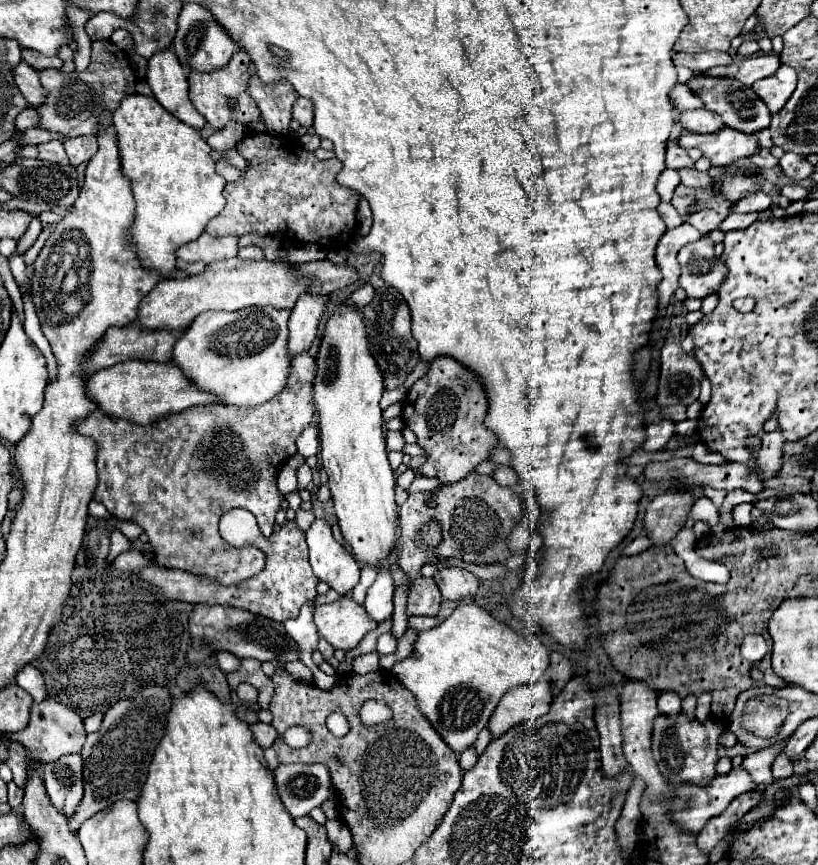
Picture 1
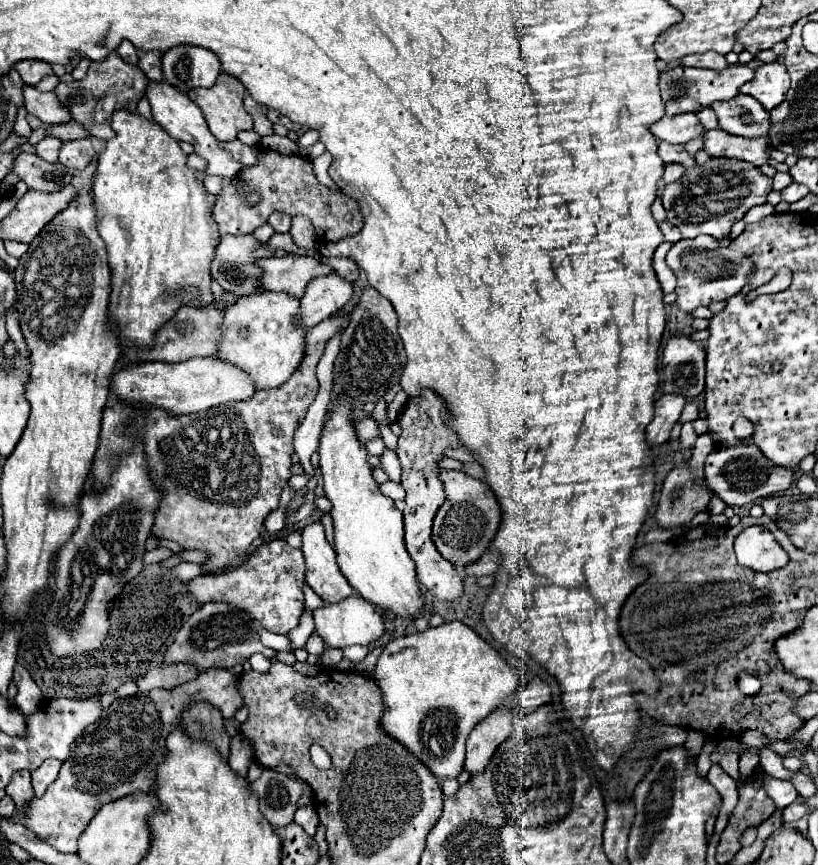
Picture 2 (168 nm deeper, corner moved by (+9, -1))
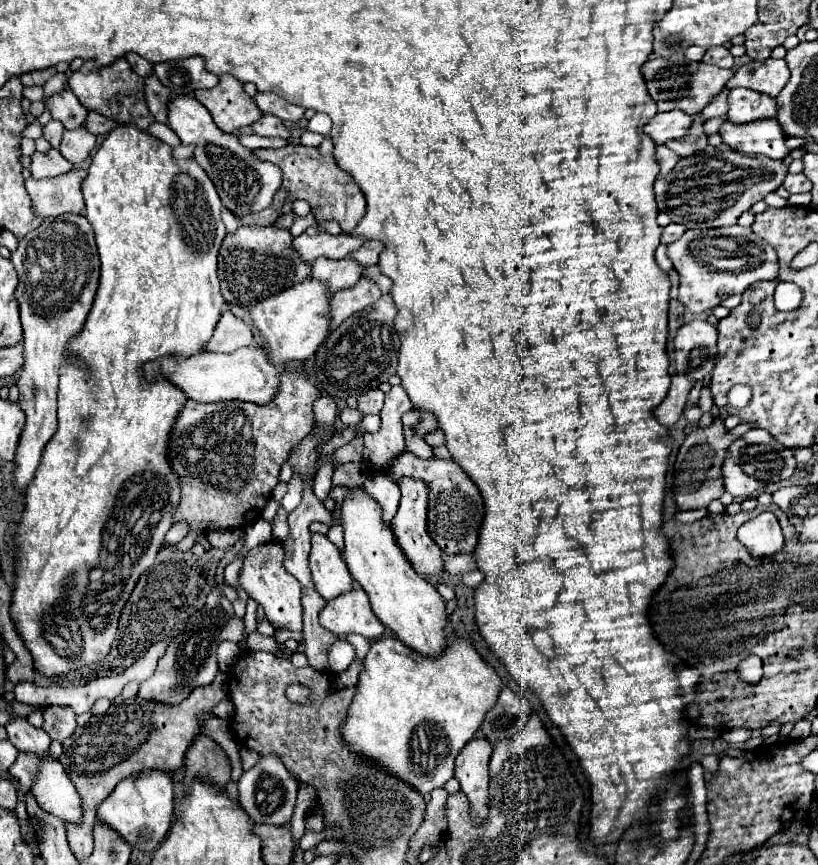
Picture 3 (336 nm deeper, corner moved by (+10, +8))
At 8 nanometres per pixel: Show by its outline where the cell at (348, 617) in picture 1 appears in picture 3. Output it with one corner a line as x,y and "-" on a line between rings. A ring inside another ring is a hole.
352,589
328,601
320,611
320,625
336,635
358,633
368,639
382,637
386,629
374,615
368,595
362,589

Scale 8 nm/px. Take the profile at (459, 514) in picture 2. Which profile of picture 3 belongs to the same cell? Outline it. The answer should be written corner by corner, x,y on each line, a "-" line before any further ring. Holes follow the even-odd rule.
404,451
392,461
392,467
386,471
394,481
400,475
410,475
422,479
430,485
432,497
428,503
428,533
442,549
444,555
472,553
478,543
480,525
484,521
484,499
476,483
464,473
464,469
452,459
418,459
416,455

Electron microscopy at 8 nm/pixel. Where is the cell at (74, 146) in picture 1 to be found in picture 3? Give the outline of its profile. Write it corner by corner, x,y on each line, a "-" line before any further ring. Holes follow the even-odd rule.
72,129
72,131
66,131
64,133
64,139
60,143
60,153
70,161
70,163
82,163
90,151
94,149
96,145
96,135
92,135
90,131
86,129

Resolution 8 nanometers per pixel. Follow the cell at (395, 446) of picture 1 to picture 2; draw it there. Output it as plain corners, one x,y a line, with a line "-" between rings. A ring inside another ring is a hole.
371,416
355,422
355,432
357,432
357,438
359,438
361,444
365,444
367,440
379,436
379,428
377,428
377,424
375,424
375,420

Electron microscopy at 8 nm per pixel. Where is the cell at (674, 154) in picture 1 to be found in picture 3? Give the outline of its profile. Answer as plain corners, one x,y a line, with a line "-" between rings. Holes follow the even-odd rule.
694,123
682,139
672,139
672,141
668,141
666,147
670,147
680,157
694,155
706,147
706,133
702,131
700,123

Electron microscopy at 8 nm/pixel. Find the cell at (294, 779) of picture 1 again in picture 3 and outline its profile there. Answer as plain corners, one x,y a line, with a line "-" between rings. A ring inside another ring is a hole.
262,755
252,769
242,773
238,781
238,793
240,793
240,799
238,799
240,805
250,813
250,817
256,823
284,825
284,823
290,823
292,811
294,811
298,783
276,755

